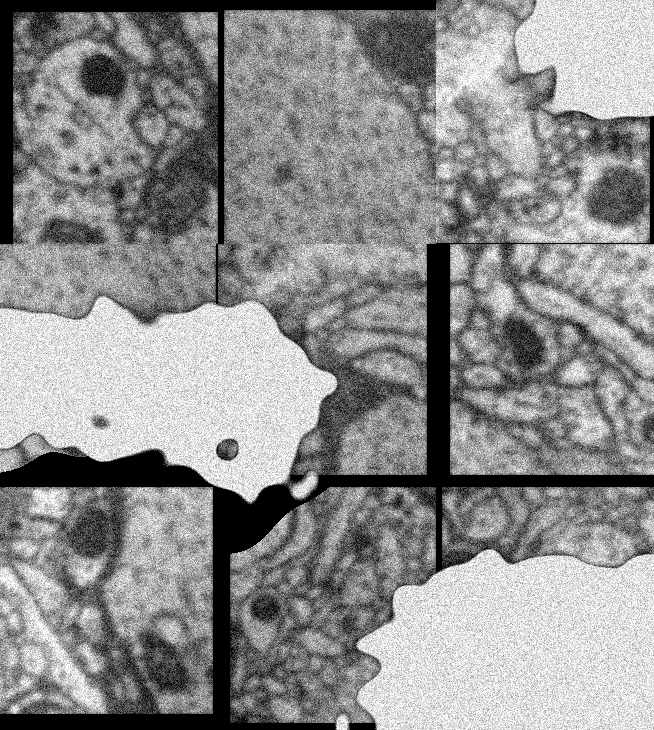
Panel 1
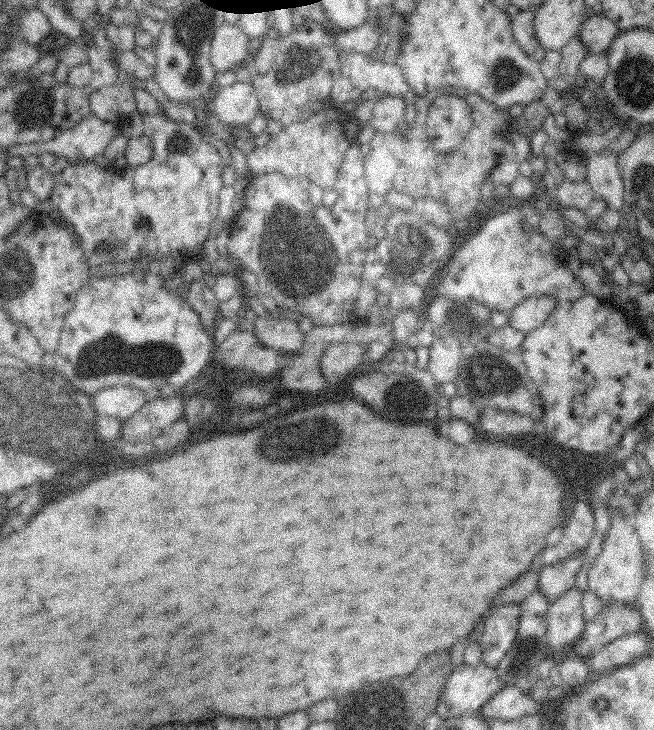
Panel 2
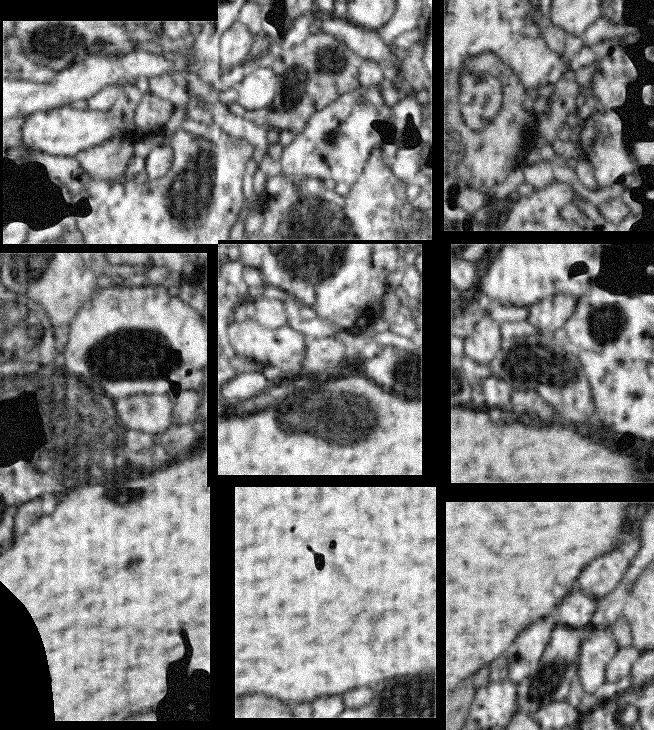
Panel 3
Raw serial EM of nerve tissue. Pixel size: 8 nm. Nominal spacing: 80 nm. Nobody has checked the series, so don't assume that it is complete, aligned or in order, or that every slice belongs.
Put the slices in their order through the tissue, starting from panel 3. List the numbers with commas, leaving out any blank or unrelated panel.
3, 2, 1

